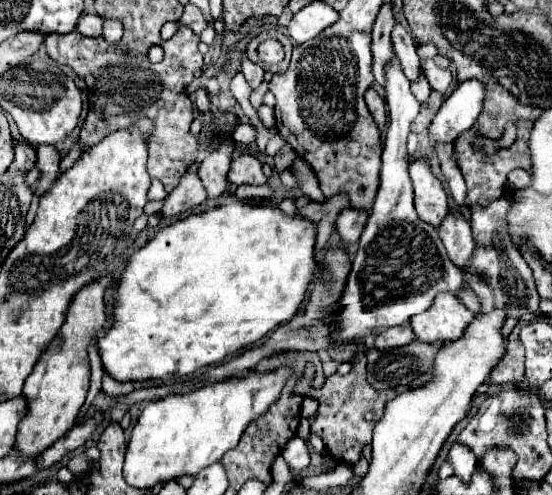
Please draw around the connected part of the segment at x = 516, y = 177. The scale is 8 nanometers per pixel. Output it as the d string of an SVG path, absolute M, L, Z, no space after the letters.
M516 168L508 174L508 182L514 184L514 188L524 188L528 182L530 182L530 174L522 168Z

